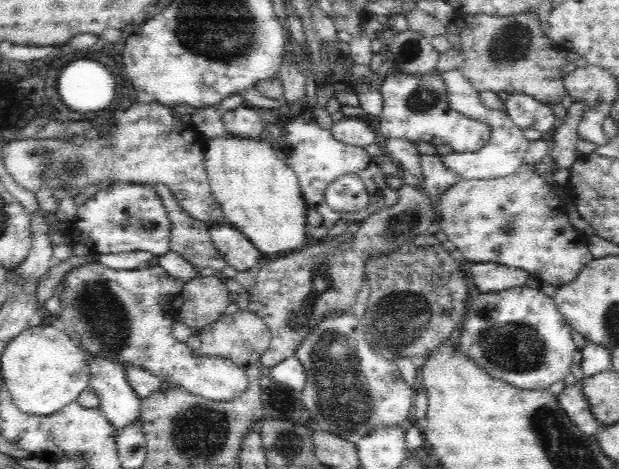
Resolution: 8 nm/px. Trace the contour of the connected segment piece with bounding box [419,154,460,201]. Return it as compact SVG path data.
M422 154L419 158L421 171L424 174L423 192L431 200L436 201L444 190L459 182L457 174L444 166L437 155Z

